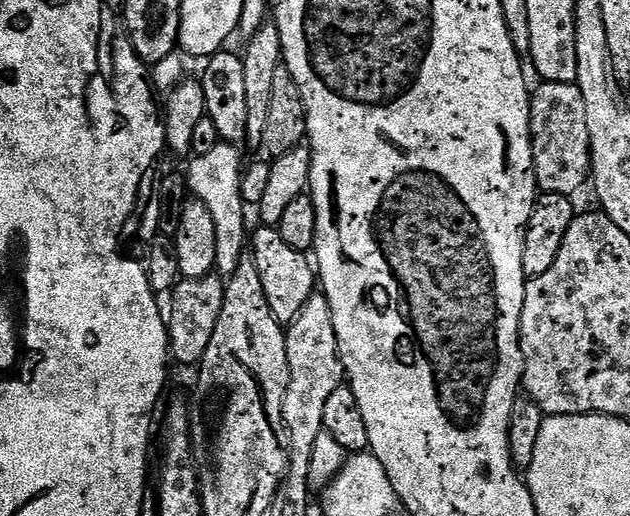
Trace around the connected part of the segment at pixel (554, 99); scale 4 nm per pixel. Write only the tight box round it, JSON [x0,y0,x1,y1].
[531,82,591,196]

